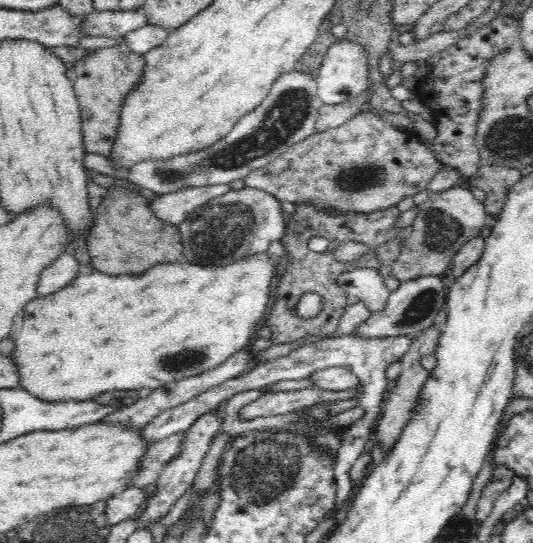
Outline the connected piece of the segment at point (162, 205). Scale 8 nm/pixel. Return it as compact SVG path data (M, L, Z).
M229 184L184 187L176 192L154 194L148 199L148 206L161 221L178 224L185 221L194 209L229 190Z

